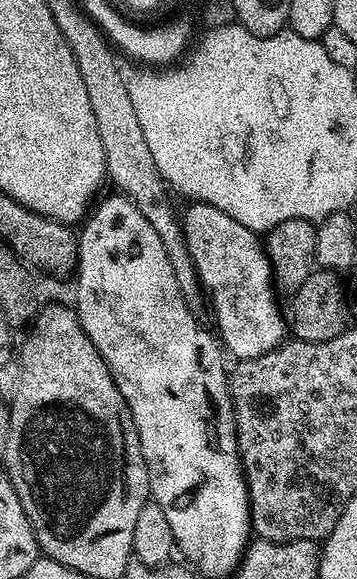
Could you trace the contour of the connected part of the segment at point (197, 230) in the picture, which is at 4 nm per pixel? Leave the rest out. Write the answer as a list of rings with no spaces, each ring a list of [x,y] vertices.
[[[193,201],[188,211],[182,214],[183,230],[185,234],[186,247],[190,252],[190,259],[193,260],[194,268],[197,270],[197,276],[200,278],[200,285],[203,286],[203,292],[210,299],[210,310],[216,313],[215,333],[218,335],[219,341],[222,343],[223,349],[229,355],[233,354],[233,359],[243,360],[246,358],[257,358],[258,356],[266,356],[266,352],[274,352],[279,346],[283,346],[286,341],[286,314],[280,311],[280,306],[276,303],[277,291],[274,289],[274,279],[272,276],[272,261],[268,259],[268,252],[263,241],[258,239],[257,231],[246,228],[242,224],[238,224],[238,220],[234,220],[230,216],[226,216],[226,212],[222,212],[218,208],[214,208],[205,202]]]

